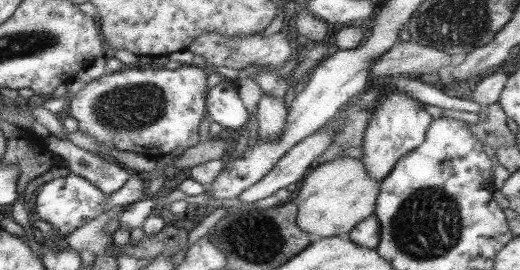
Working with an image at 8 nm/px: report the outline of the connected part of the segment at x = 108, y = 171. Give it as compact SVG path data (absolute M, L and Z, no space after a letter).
M49 135L43 140L49 151L62 157L64 165L69 168L71 174L84 177L108 197L111 193L119 191L119 188L131 177L127 173L127 167L107 160L95 152L79 148L67 138L59 139Z

